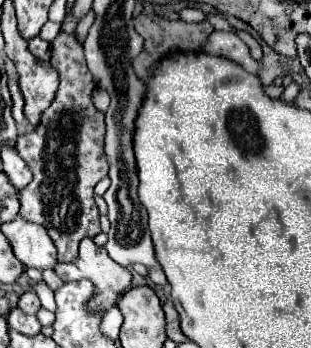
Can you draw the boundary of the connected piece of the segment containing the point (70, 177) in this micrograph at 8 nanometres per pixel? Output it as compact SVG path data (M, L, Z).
M60 32L56 36L56 40L52 42L52 60L50 60L52 68L58 72L60 76L60 88L58 94L52 102L52 106L46 110L46 114L42 114L42 120L38 124L38 128L34 128L28 134L18 136L18 154L24 158L24 162L28 164L30 172L32 172L32 182L20 190L20 216L28 222L36 222L40 226L44 226L50 234L50 238L54 240L56 248L58 248L58 260L60 262L74 262L78 258L78 244L80 238L94 238L100 232L100 214L98 214L98 206L94 200L94 186L108 176L108 158L104 154L104 132L106 132L106 124L104 124L104 114L98 112L92 106L90 94L94 90L94 80L90 78L90 72L86 70L86 62L82 58L82 46L74 40L74 36Z

